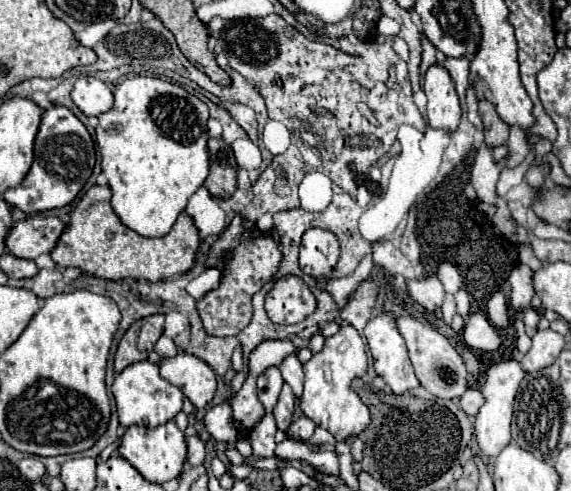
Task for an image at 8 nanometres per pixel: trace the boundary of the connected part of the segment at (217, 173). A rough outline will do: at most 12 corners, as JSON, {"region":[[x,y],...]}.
{"region":[[209,139],[205,187],[229,199],[237,185],[237,161],[223,139]]}

